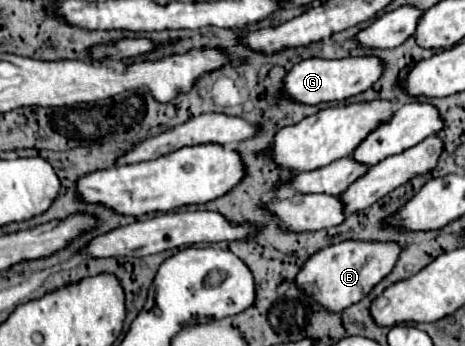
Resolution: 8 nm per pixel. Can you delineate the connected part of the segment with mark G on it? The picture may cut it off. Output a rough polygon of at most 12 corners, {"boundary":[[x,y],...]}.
{"boundary":[[378,57],[306,59],[282,79],[304,105],[344,101],[380,79]]}

